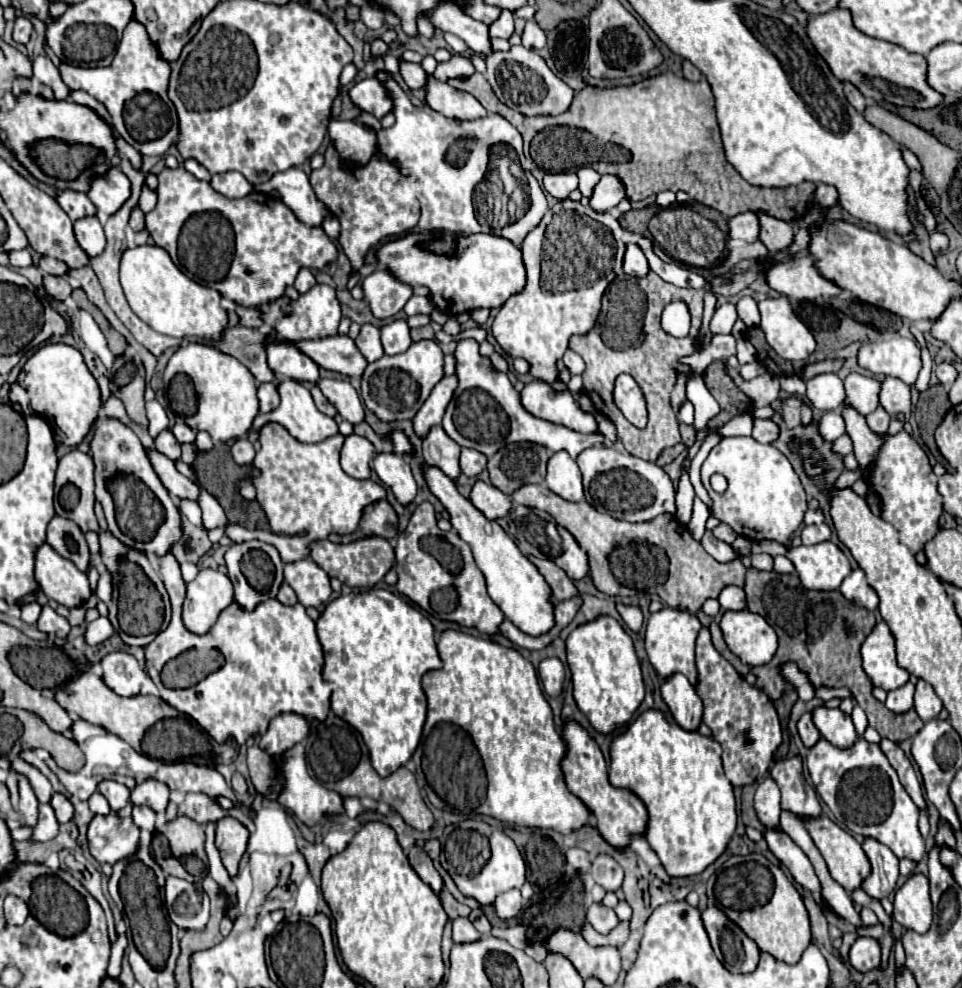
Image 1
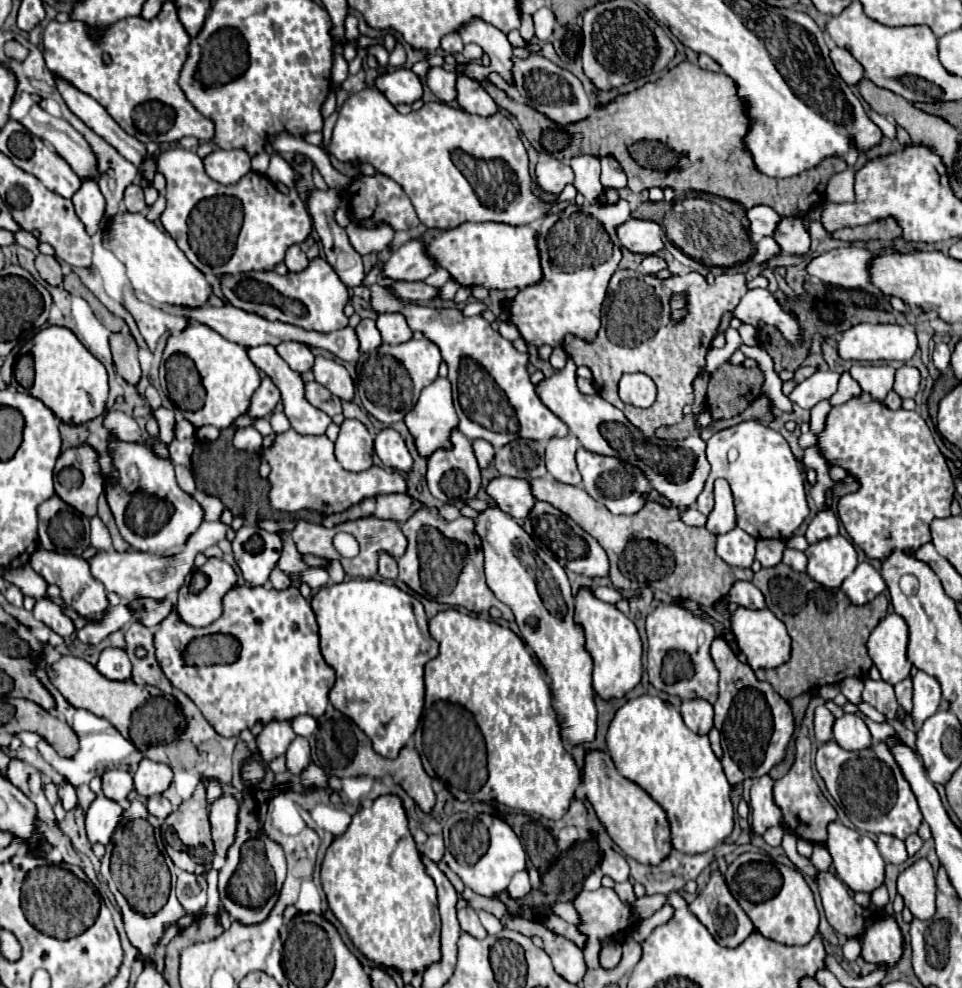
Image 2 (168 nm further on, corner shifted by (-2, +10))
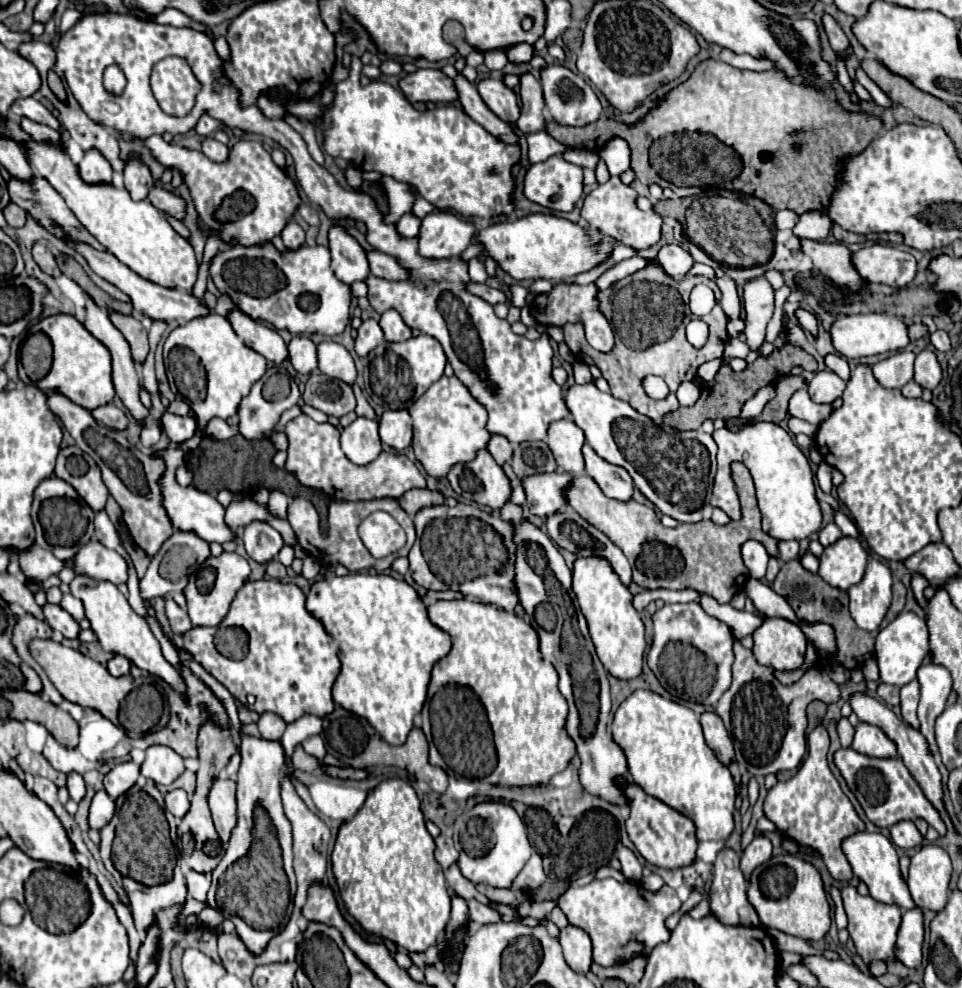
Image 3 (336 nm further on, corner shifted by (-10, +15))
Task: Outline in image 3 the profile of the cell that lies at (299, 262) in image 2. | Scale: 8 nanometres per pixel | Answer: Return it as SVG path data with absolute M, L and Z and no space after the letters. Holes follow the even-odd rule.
M288 222L286 228L282 230L282 240L284 240L288 250L296 250L296 248L302 248L306 244L306 234L296 222Z

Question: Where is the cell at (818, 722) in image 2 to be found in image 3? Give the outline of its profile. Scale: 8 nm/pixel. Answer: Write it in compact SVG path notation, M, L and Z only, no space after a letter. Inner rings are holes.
M840 718L838 720L838 724L836 724L836 730L838 730L838 736L840 736L840 744L844 746L844 748L848 748L850 744L852 744L852 736L854 736L854 728L852 728L852 724L848 722L848 718Z

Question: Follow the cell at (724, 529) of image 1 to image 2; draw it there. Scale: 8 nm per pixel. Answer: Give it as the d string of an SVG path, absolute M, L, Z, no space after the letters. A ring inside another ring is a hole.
M716 479L714 481L714 499L716 499L716 505L714 505L712 513L708 515L706 529L712 531L714 535L728 533L730 529L736 527L732 491L730 491L728 481L724 481L724 479Z

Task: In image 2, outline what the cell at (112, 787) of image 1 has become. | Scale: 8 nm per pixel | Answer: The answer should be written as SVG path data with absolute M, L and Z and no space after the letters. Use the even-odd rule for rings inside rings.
M112 769L102 775L102 793L112 801L126 801L132 791L132 775L128 771Z

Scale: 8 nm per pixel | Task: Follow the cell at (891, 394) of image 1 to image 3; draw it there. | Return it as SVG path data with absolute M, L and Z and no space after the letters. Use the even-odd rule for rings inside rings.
M922 350L914 362L914 382L918 382L922 388L932 390L938 386L940 380L942 380L942 370L940 370L940 364L938 364L934 352Z

